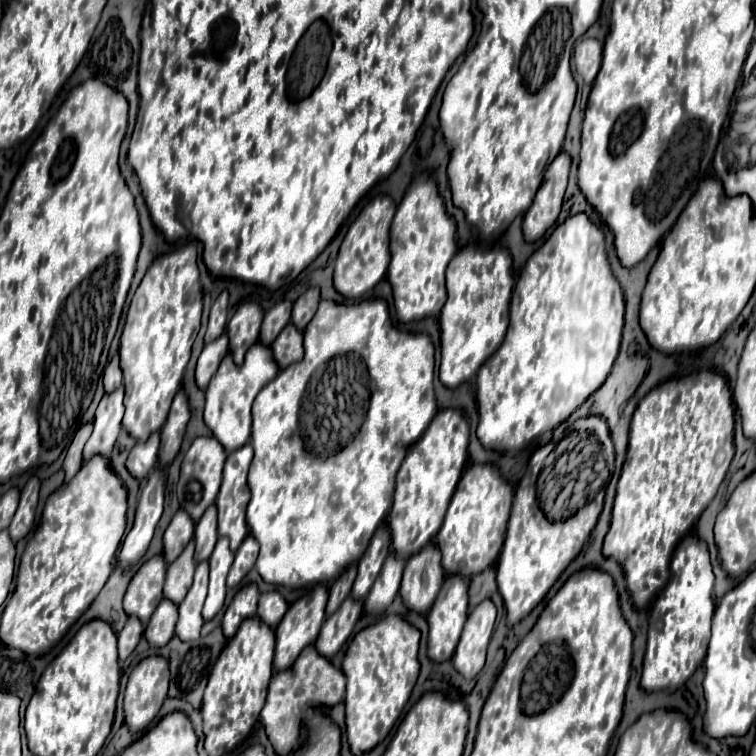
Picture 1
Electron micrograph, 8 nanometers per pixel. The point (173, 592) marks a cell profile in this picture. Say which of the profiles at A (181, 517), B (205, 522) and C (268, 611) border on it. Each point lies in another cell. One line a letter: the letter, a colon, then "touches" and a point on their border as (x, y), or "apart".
A: touches (181, 552)
B: touches (193, 550)
C: apart

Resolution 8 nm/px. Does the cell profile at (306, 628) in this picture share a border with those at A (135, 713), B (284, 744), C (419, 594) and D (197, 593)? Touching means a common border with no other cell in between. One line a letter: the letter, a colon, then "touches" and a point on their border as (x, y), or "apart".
A: apart
B: touches (295, 660)
C: apart
D: apart

